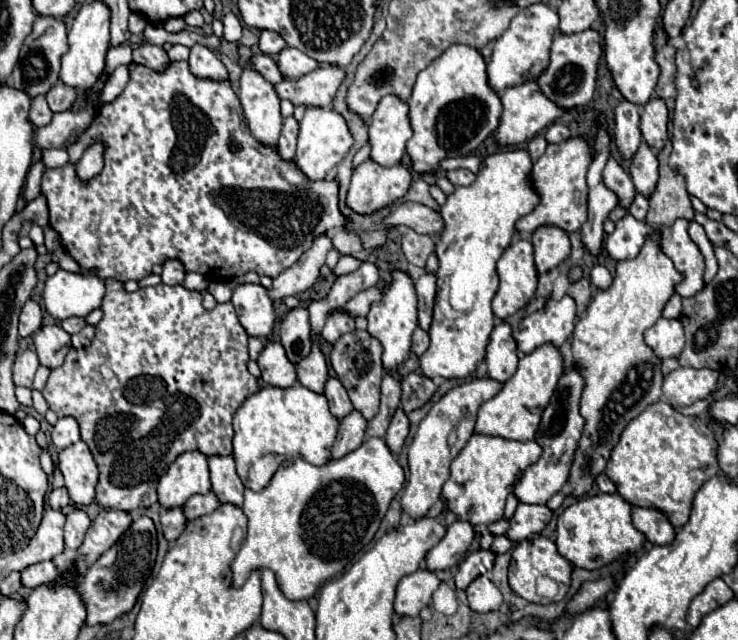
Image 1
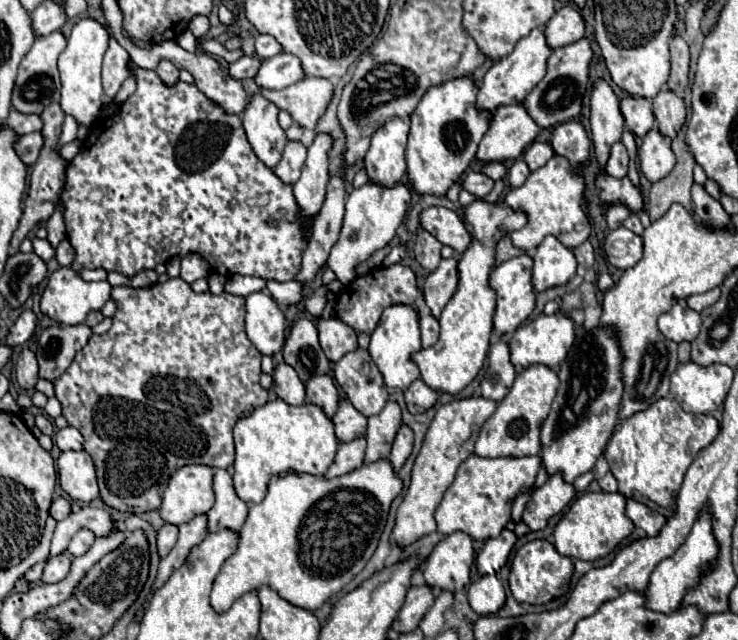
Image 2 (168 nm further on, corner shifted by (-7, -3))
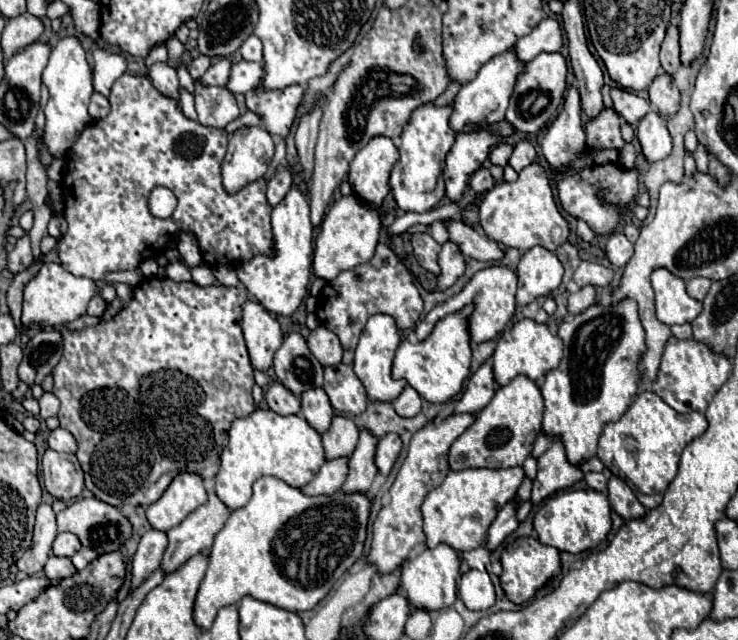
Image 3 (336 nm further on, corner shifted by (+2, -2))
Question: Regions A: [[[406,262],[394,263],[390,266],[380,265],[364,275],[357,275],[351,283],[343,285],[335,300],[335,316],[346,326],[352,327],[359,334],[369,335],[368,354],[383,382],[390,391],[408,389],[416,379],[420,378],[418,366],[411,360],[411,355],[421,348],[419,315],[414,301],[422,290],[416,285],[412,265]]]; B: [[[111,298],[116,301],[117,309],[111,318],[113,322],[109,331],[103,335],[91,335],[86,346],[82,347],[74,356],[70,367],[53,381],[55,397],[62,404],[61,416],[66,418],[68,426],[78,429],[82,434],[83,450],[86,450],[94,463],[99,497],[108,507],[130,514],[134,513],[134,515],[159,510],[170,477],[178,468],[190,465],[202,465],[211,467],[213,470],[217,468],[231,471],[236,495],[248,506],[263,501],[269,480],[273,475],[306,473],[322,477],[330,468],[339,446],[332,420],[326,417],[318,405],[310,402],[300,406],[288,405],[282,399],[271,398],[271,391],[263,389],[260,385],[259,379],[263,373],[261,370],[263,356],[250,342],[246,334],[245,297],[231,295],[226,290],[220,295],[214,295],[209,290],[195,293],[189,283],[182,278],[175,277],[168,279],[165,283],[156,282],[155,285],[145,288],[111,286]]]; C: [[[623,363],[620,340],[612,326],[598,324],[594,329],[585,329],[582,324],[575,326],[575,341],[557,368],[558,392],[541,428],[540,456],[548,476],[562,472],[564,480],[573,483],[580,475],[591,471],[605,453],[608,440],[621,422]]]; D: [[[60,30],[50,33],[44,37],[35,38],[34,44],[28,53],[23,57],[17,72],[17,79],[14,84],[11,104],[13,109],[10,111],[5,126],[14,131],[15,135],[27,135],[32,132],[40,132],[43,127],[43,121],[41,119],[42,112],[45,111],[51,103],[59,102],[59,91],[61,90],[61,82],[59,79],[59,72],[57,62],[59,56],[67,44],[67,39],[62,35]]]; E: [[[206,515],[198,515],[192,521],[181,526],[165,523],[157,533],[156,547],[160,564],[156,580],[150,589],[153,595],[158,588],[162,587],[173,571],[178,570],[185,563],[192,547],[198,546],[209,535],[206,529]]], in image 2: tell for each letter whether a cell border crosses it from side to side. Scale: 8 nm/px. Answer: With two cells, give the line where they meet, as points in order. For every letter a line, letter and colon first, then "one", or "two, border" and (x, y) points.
A: two, border (413, 306), (401, 304), (388, 306), (381, 313), (376, 326), (369, 336)
B: two, border (270, 397), (249, 414), (243, 415), (233, 425), (234, 460), (231, 471)
C: one
D: two, border (13, 108), (20, 113), (38, 114), (40, 116)
E: two, border (179, 526), (176, 541), (167, 555), (161, 559)

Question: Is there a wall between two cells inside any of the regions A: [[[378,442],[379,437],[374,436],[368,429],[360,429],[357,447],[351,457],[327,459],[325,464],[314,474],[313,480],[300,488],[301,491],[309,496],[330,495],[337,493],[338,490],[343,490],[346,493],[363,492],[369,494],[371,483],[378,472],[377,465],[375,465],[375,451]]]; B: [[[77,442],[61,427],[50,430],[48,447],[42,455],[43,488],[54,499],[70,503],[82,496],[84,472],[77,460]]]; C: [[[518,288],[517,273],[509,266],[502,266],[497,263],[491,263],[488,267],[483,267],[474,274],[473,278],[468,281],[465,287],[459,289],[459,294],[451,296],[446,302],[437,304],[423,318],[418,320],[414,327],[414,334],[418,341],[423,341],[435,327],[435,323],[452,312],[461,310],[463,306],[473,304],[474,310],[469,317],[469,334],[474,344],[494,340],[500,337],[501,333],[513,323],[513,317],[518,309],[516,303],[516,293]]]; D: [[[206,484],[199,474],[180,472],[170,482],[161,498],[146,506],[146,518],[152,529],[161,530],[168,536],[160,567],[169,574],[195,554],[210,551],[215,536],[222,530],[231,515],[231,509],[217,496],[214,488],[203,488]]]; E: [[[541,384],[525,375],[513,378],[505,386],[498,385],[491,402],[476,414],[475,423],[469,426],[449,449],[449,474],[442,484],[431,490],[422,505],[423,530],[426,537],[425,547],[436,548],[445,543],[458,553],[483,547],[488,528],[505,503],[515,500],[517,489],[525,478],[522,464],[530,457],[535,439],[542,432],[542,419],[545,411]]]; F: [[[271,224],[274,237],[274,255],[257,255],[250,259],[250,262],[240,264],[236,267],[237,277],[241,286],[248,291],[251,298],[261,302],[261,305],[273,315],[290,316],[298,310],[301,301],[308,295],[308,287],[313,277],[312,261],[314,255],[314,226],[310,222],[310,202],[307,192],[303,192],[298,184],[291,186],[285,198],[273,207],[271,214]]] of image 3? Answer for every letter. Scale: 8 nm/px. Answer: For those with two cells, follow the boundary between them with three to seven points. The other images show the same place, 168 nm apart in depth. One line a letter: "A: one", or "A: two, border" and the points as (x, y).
A: two, border (348, 458), (347, 475), (342, 483), (342, 489)
B: two, border (48, 448), (62, 452), (75, 453)
C: one
D: two, border (208, 490), (207, 501), (189, 513), (166, 533)
E: two, border (521, 466), (465, 467), (450, 470)
F: one

